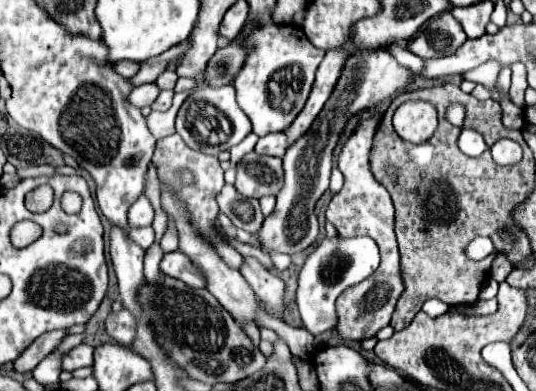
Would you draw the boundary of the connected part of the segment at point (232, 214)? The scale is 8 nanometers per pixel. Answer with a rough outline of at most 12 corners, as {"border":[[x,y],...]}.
{"border":[[233,185],[217,195],[219,209],[245,231],[259,231],[263,215],[257,199]]}

